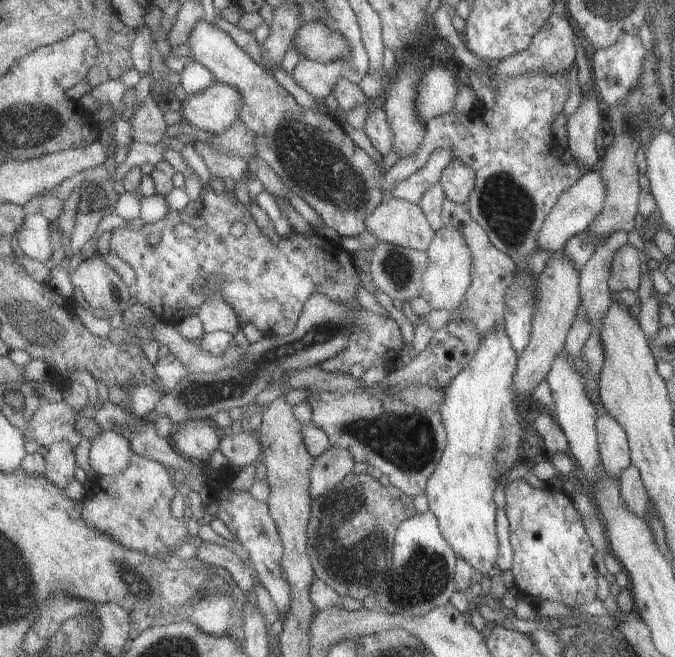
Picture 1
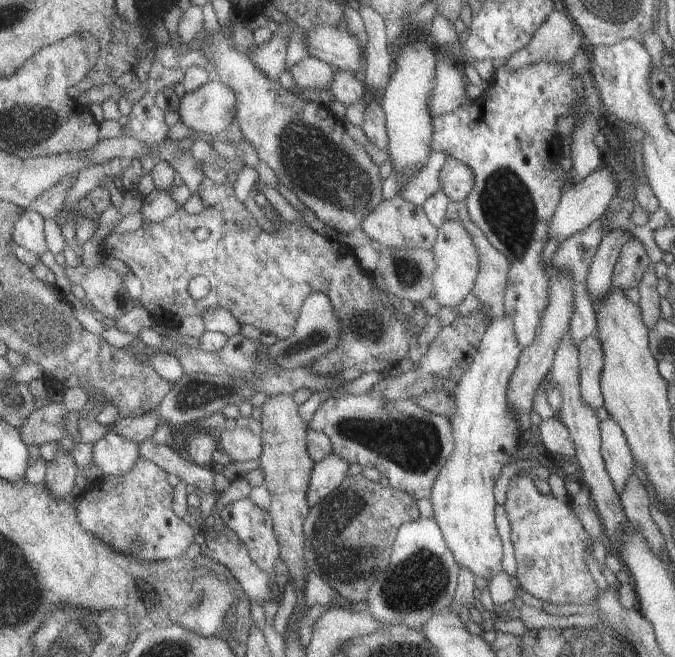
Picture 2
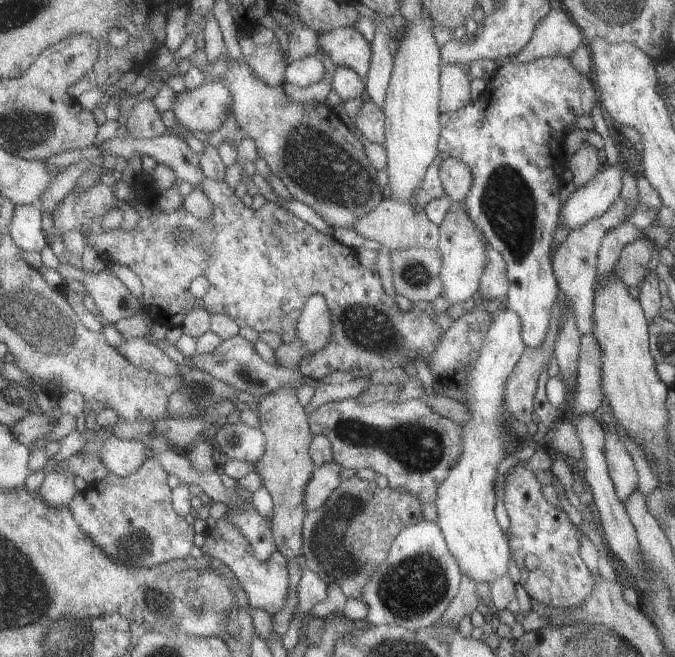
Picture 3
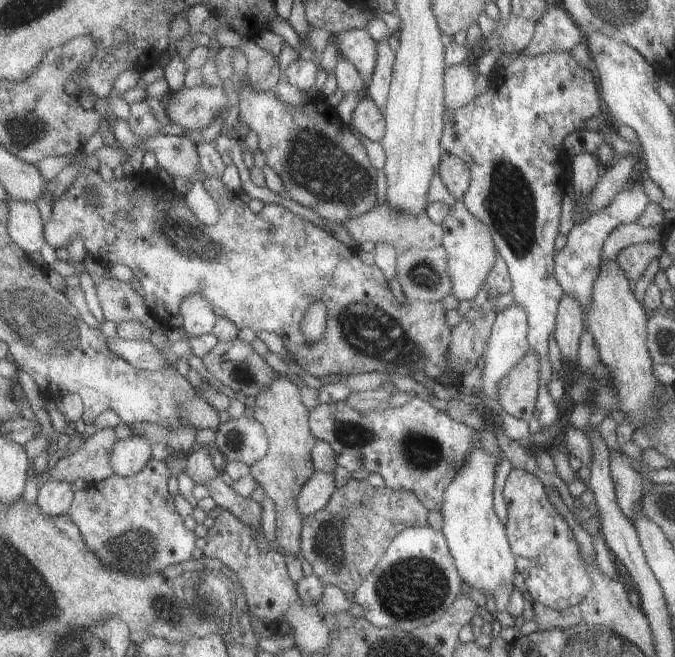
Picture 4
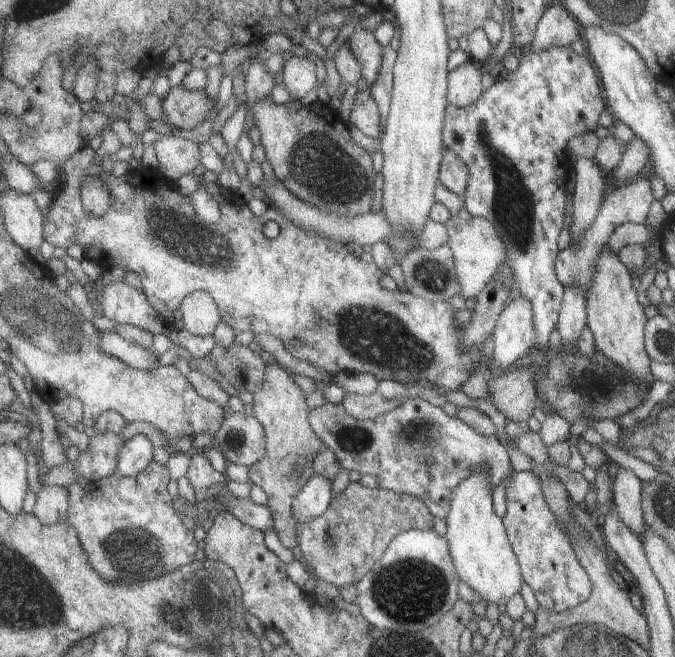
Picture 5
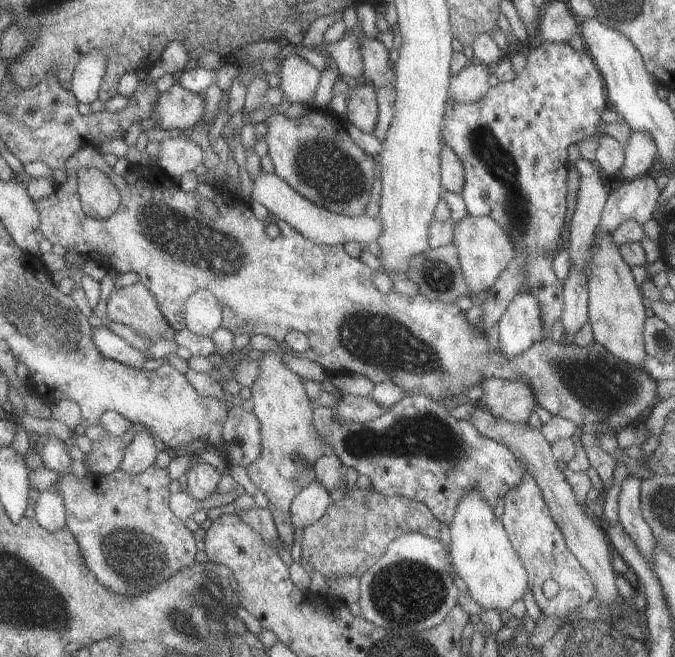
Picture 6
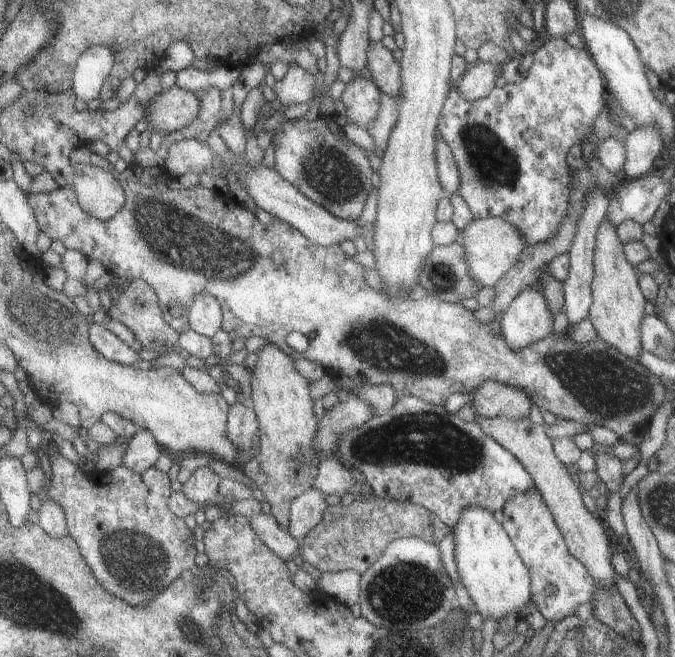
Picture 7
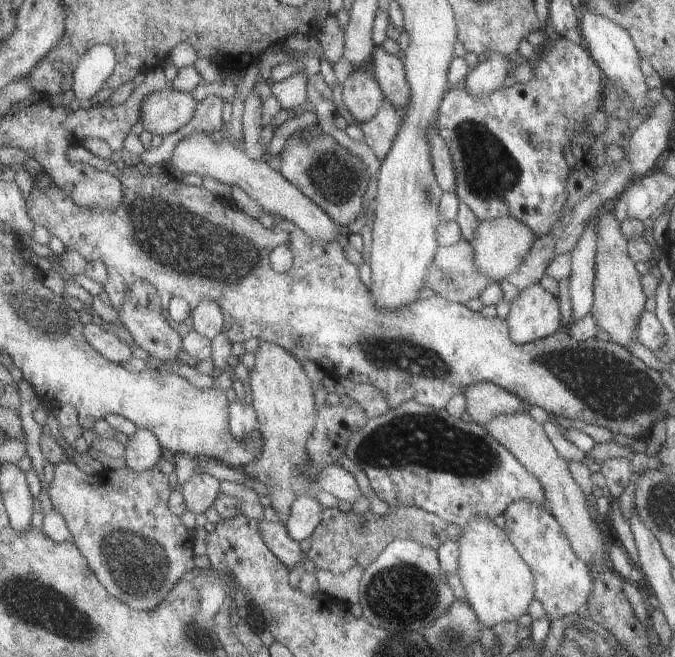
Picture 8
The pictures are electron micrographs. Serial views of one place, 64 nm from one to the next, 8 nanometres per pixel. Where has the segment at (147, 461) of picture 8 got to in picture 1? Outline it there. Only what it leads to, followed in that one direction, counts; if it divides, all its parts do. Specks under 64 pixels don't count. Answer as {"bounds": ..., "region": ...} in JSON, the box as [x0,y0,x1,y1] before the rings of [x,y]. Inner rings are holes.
{"bounds":[89,431,135,476],"region":[[[101,431],[91,443],[89,465],[95,476],[115,476],[126,471],[135,457],[131,442],[117,432]]]}

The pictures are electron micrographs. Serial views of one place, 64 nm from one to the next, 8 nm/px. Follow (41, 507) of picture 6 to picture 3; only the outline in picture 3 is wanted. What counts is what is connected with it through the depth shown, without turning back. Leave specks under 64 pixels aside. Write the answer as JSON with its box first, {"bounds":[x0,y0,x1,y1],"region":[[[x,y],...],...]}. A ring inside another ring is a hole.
{"bounds":[39,470,76,508],"region":[[[49,470],[45,481],[40,487],[39,494],[47,504],[55,508],[65,508],[76,498],[75,474],[71,470]]]}

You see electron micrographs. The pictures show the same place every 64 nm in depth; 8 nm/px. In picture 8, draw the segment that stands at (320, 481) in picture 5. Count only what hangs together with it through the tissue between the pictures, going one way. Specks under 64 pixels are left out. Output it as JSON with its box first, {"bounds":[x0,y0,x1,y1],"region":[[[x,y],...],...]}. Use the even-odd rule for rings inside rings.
{"bounds":[285,494,323,543],"region":[[[313,494],[299,496],[291,504],[290,520],[285,525],[291,540],[299,543],[308,538],[321,521],[321,512],[323,507],[315,500]]]}

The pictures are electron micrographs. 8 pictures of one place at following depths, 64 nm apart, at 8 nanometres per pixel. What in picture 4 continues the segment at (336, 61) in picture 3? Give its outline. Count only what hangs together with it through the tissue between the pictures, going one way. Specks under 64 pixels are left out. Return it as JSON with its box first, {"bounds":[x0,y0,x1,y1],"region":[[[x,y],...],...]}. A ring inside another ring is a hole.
{"bounds":[330,29,376,84],"region":[[[364,29],[345,30],[341,33],[332,35],[330,40],[332,40],[333,37],[335,37],[334,40],[337,43],[337,59],[342,58],[347,60],[348,63],[353,64],[353,67],[359,72],[361,80],[366,84],[370,80],[374,70],[376,42],[369,37],[369,34]]]}

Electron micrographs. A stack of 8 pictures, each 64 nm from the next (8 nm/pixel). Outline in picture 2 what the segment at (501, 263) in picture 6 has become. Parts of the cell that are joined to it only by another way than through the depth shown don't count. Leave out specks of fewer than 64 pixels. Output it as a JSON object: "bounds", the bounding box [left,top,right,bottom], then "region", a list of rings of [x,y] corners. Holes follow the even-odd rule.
{"bounds":[427,220,478,307],"region":[[[444,220],[436,230],[436,236],[429,250],[435,262],[435,268],[427,276],[431,282],[431,296],[441,307],[457,307],[471,291],[478,272],[477,252],[471,244],[471,238],[458,222]]]}

